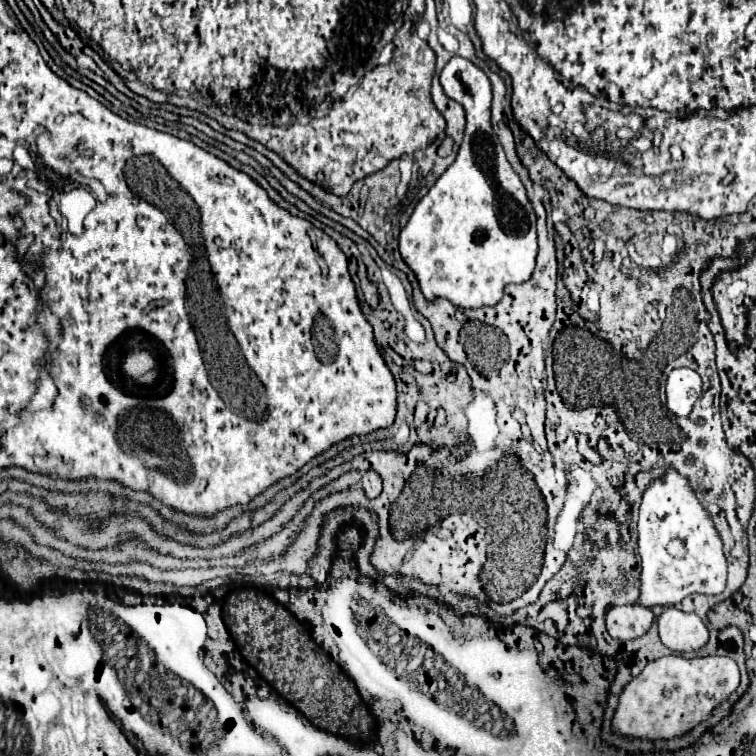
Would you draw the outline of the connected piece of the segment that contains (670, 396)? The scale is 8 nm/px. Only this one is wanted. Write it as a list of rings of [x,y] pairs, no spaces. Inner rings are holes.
[[[676,368],[666,380],[666,408],[672,416],[688,416],[702,394],[702,378],[692,368]]]

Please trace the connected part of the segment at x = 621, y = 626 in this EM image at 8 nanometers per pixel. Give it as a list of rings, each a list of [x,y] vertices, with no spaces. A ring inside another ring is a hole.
[[[614,606],[606,614],[606,628],[608,634],[616,634],[616,638],[638,638],[648,632],[654,614],[652,610],[638,608],[638,606]]]

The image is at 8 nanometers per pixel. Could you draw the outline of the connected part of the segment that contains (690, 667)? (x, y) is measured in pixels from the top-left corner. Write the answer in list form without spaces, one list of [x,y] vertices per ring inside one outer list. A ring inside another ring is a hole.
[[[666,656],[650,662],[632,682],[624,686],[612,726],[630,738],[674,738],[688,732],[726,700],[740,682],[738,666],[728,656]]]

